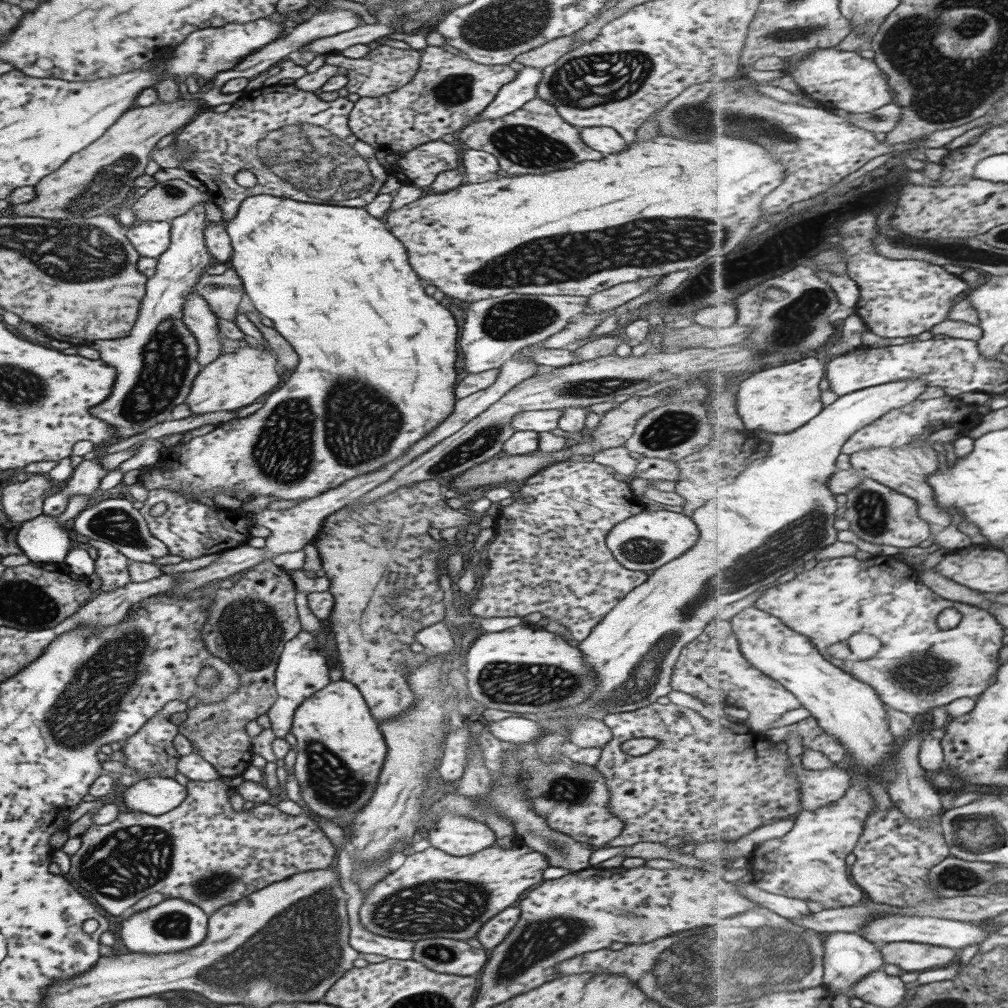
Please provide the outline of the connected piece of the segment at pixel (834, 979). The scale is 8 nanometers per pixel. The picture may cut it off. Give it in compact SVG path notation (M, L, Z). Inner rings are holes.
M834 932L829 933L823 939L824 946L824 987L827 987L834 996L841 990L853 990L854 984L859 979L865 978L868 974L876 970L883 969L885 966L881 947L867 940L863 934L852 932Z

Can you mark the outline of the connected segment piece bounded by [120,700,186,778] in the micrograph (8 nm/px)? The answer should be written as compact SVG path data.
M170 700L165 703L159 712L156 712L146 723L135 732L126 738L125 746L120 750L125 755L124 765L131 767L136 775L147 776L163 776L171 777L176 773L177 754L171 740L178 733L178 727L169 721L171 714L185 710L185 702L179 700Z

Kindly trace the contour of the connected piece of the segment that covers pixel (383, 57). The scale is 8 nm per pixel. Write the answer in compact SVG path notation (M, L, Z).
M379 45L375 49L369 51L361 58L345 58L339 54L329 54L324 58L325 64L333 66L341 66L347 70L346 84L343 86L345 92L349 94L357 94L359 98L377 98L383 94L397 91L397 88L408 84L413 78L414 72L417 72L418 60L420 59L420 51L415 49L397 49L392 46Z

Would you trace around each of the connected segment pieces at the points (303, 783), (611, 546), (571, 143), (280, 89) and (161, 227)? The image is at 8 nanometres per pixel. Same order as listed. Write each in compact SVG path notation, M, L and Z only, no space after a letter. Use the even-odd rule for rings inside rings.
M342 678L327 683L327 686L317 690L297 706L290 730L296 738L293 776L299 786L299 796L306 808L312 814L324 819L353 817L369 802L386 757L386 744L382 731L378 729L377 722L371 716L357 688Z
M663 508L659 511L644 509L615 526L605 537L606 547L613 559L626 570L650 573L687 552L698 539L696 524L686 510Z
M536 97L509 115L494 120L474 121L461 129L457 138L467 149L491 154L497 159L499 168L509 174L545 174L551 170L569 168L571 156L573 164L577 164L581 160L599 160L602 154L585 146L581 141L579 128L565 123L551 104Z
M275 80L265 83L262 87L257 90L250 92L244 92L244 94L233 104L227 112L223 114L217 114L210 109L206 109L197 113L196 116L189 120L189 123L179 130L179 134L174 137L177 147L191 147L191 160L185 160L180 164L180 168L190 172L200 180L200 182L207 188L209 195L209 201L213 202L215 206L219 207L222 215L222 223L227 222L235 216L239 203L246 199L248 196L255 196L260 194L266 194L271 196L290 198L291 200L299 200L304 203L317 203L317 204L328 204L328 205L347 205L349 208L365 208L366 204L369 204L375 196L378 194L378 189L381 188L382 184L385 184L387 170L376 161L375 152L371 146L365 144L350 131L347 127L349 120L349 112L353 108L353 103L349 102L346 98L337 98L333 102L323 102L317 96L317 93L311 93L301 91L294 85L279 85ZM237 170L249 170L251 174L257 177L257 184L251 188L245 188L243 186L237 186L233 182L233 174Z
M142 222L123 233L140 257L156 259L169 244L168 222Z

